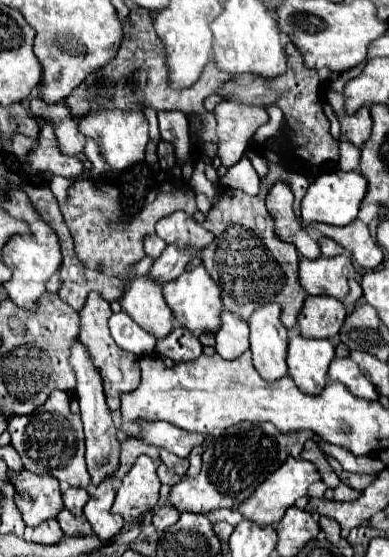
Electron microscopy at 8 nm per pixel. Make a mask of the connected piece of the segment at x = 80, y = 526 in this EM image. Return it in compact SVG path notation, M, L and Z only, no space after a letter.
M63 509L59 515L57 515L57 523L61 525L63 533L65 535L89 535L91 533L91 525L89 521L81 515L71 515L71 511Z

